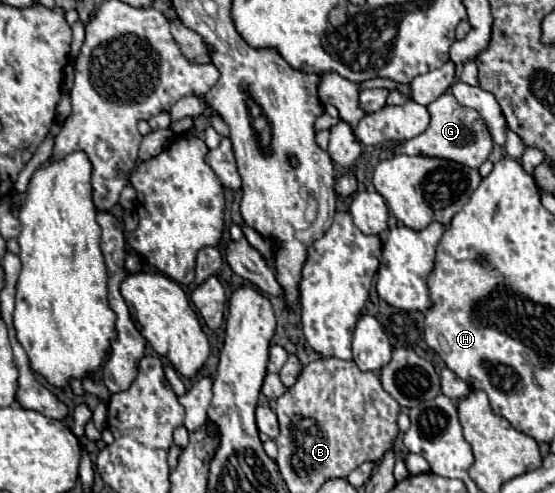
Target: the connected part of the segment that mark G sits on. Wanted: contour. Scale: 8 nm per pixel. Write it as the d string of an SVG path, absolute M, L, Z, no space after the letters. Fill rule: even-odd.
M449 91L443 93L439 99L435 99L433 103L429 103L427 109L429 109L429 115L431 115L429 127L421 135L397 143L393 147L395 155L405 153L405 155L439 157L439 159L449 159L449 161L467 165L471 169L479 169L479 165L489 157L489 153L493 149L489 129L487 129L485 121L479 117L479 113L475 109L459 105L457 99Z

